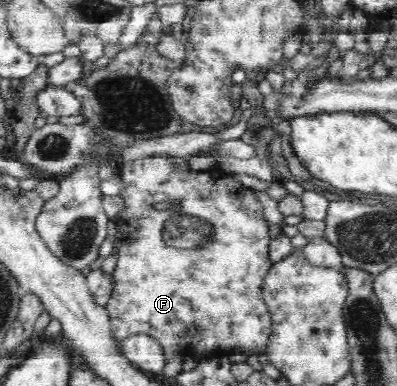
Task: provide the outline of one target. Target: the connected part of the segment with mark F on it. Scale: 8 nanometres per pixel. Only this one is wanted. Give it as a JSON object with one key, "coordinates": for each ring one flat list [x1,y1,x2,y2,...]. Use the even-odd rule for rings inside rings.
{"coordinates":[[150,156,142,159,135,159,130,162,117,164,117,171,121,175,123,188,119,195,124,199,124,209,113,218,116,224,116,239,114,241,114,252,118,255,117,264,111,273,113,277,112,293,109,302,105,305,110,318,112,335,119,342,129,336,136,334,151,335,156,341,161,343,167,361,174,358,181,358,187,354,190,357,202,359,205,356,215,354,229,354,234,358,243,358,249,355,262,354,269,340,272,331,272,320,266,302,262,301,260,289,264,277,272,267,270,261,270,244,272,239,268,234,270,224,262,212,262,204,252,188,246,188,242,182,236,180,235,172,224,171,219,167,197,172,188,169,178,169,172,165,167,156],[166,201,177,201,178,207,171,210,155,210,152,205,155,203,166,203]]}

